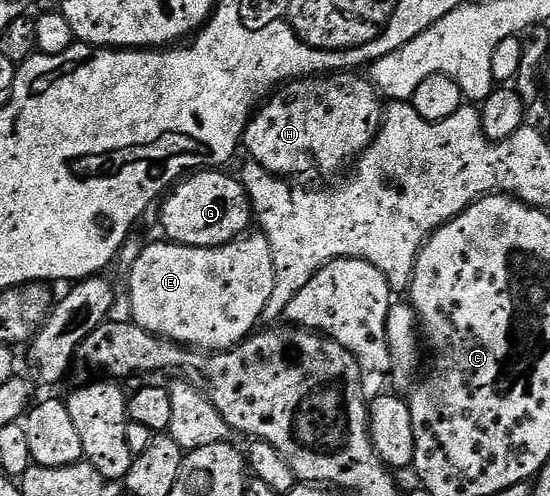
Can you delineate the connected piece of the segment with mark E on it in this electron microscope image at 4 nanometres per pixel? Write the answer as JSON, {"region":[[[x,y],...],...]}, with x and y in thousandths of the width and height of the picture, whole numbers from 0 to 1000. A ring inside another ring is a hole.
{"region":[[[449,470],[404,498],[336,498],[333,490],[293,488],[269,492],[236,538],[235,641],[278,675],[375,712],[431,700],[476,651],[476,633],[495,593],[498,536],[484,476]]]}

